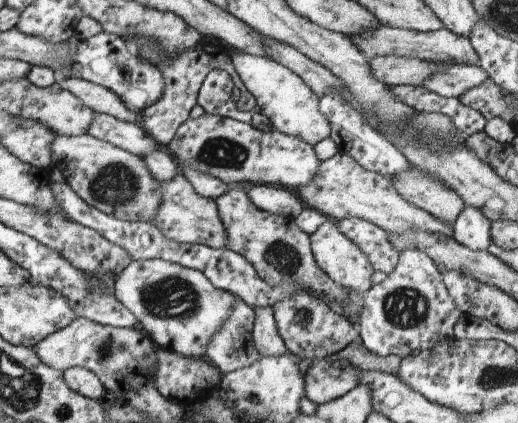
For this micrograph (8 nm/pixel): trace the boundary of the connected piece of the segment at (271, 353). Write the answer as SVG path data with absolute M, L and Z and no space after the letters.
M272 307L255 309L253 343L262 357L279 357L289 353L278 334Z

